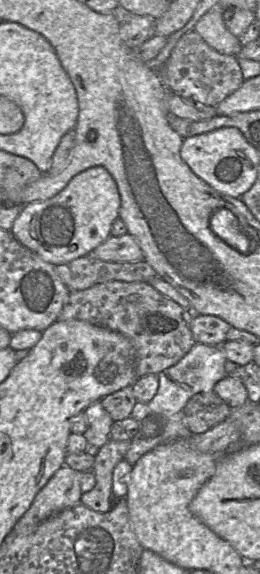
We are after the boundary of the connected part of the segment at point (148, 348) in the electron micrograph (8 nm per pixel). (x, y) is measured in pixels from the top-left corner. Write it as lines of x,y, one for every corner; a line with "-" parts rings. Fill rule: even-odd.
110,281
89,289
73,291
57,321
81,320
122,334
136,350
138,379
159,374
179,362
196,344
191,331
194,313
169,297
161,294
149,283

